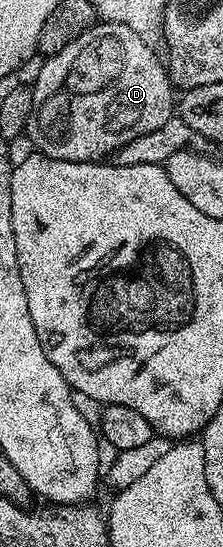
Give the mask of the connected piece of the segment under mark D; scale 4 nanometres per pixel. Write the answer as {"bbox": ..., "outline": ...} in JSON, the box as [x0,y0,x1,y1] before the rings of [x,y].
{"bbox":[25,22,177,163],"outline":[[[96,22],[77,41],[65,45],[56,55],[44,58],[43,68],[30,88],[31,118],[25,128],[35,142],[34,150],[61,161],[93,163],[114,156],[115,152],[129,145],[153,129],[161,129],[165,121],[173,118],[177,95],[171,92],[173,79],[168,68],[155,56],[148,40],[143,39],[132,27],[120,23]]]}

